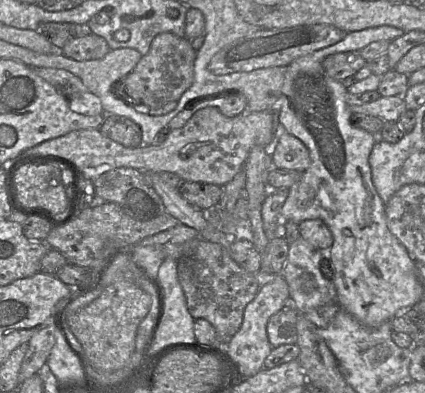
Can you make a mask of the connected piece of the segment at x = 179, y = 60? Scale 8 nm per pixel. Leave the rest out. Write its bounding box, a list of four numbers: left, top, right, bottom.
[121,32,197,116]

